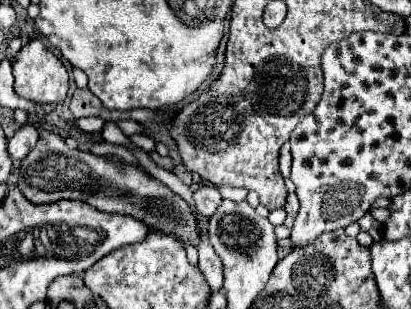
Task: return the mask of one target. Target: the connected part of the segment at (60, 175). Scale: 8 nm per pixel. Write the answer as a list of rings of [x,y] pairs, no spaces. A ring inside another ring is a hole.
[[[29,112],[29,124],[37,128],[39,140],[19,168],[19,172],[25,172],[25,176],[19,180],[19,188],[27,200],[33,200],[33,204],[51,204],[61,198],[85,200],[87,204],[93,204],[105,212],[137,216],[137,220],[145,220],[145,224],[161,228],[163,236],[175,236],[181,242],[197,244],[197,224],[193,224],[189,204],[185,204],[185,200],[173,194],[165,184],[147,176],[135,166],[127,164],[121,170],[117,164],[109,164],[109,160],[101,156],[93,156],[79,148],[69,148],[59,134],[43,126],[35,112]]]

